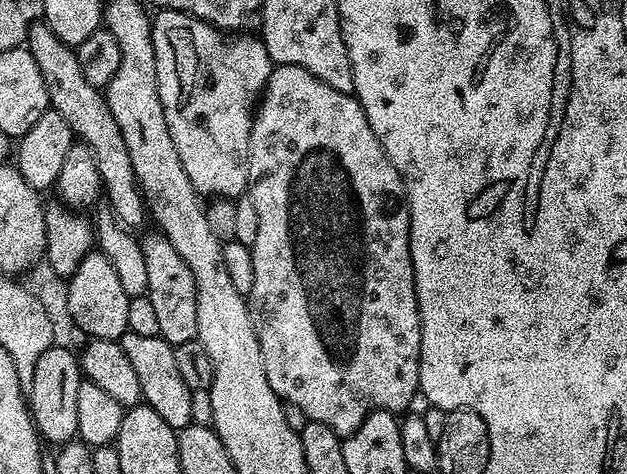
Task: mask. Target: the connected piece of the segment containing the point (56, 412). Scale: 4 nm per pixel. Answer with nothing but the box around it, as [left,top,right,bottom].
[28,344,84,444]

